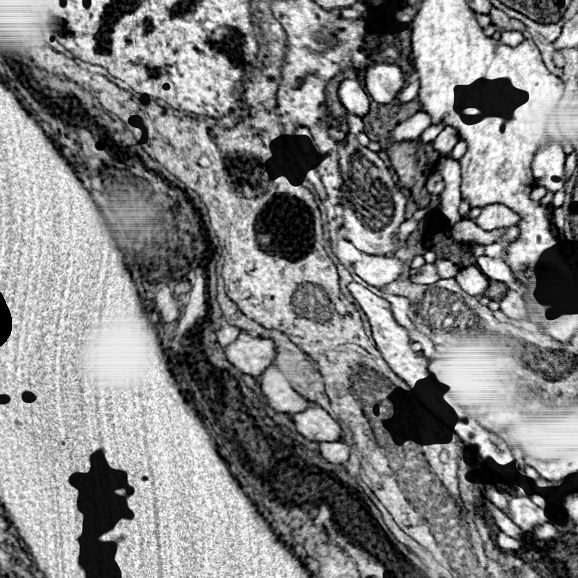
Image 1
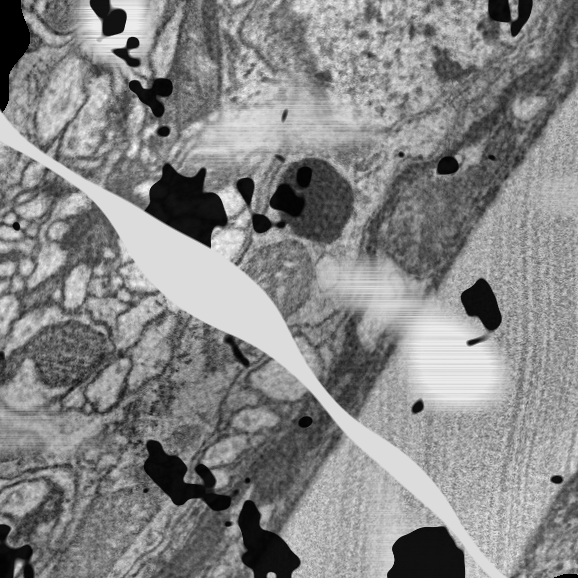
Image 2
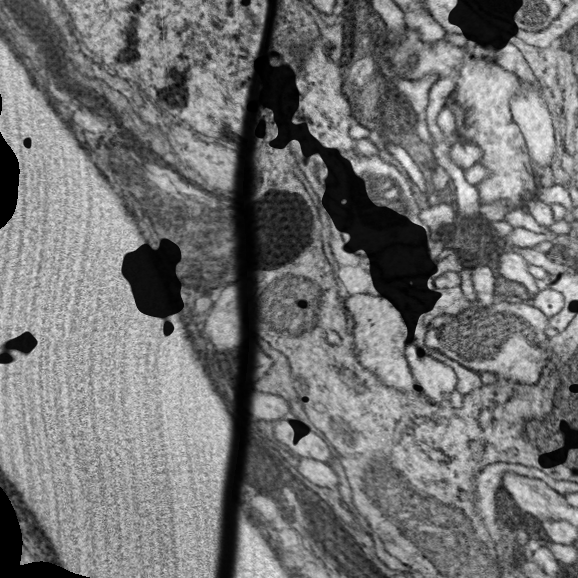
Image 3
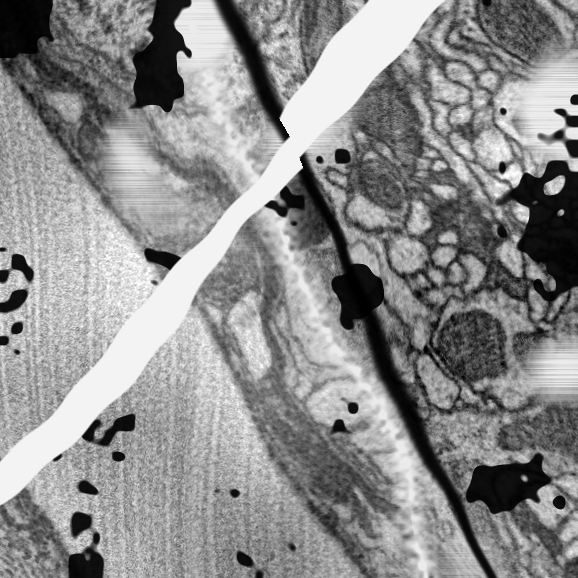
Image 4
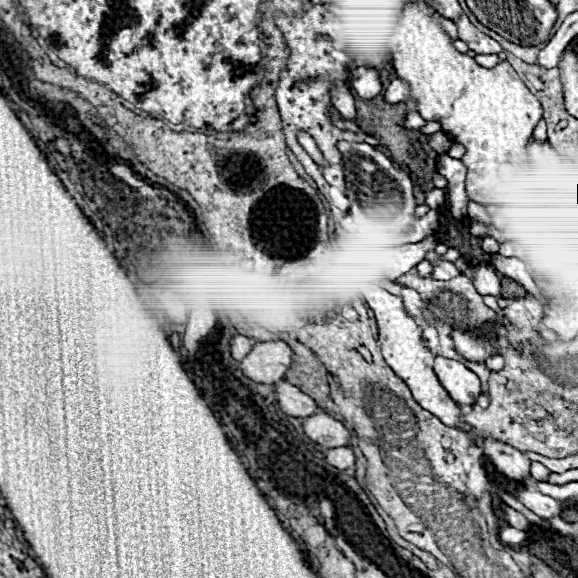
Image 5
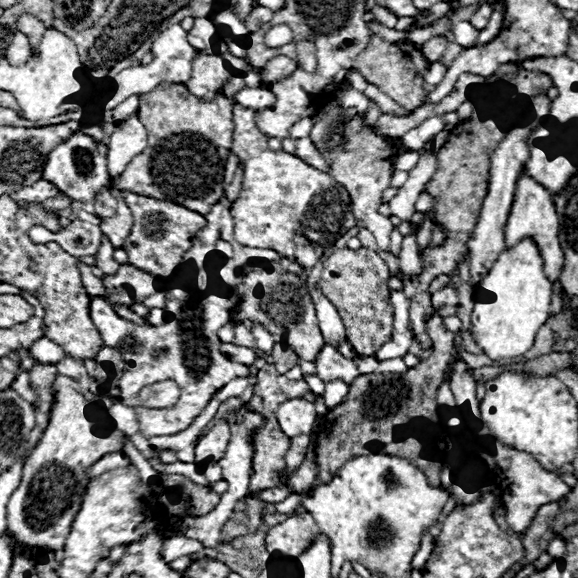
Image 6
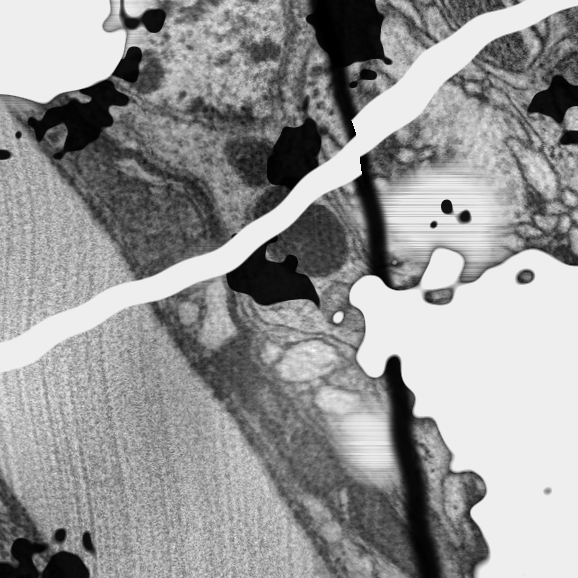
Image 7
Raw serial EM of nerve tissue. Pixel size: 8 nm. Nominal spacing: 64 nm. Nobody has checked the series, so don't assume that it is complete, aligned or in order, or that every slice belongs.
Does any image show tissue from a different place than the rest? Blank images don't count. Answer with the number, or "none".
6

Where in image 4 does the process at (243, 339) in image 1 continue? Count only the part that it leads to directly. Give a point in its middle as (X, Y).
(338, 406)

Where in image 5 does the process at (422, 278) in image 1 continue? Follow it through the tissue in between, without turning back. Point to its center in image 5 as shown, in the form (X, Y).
(442, 270)

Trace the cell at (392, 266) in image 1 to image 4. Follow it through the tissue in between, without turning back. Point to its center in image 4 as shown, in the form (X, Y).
(402, 252)

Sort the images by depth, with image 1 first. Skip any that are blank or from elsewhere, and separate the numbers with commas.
1, 5, 7, 3, 2, 4

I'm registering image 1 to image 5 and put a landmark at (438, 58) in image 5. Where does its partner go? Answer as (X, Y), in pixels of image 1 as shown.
(462, 48)

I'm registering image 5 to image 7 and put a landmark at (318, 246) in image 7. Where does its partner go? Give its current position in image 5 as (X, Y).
(297, 231)

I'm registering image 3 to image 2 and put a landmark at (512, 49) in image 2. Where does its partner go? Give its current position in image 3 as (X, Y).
(111, 68)

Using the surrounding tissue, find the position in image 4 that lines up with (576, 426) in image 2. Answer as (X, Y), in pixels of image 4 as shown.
(9, 439)

